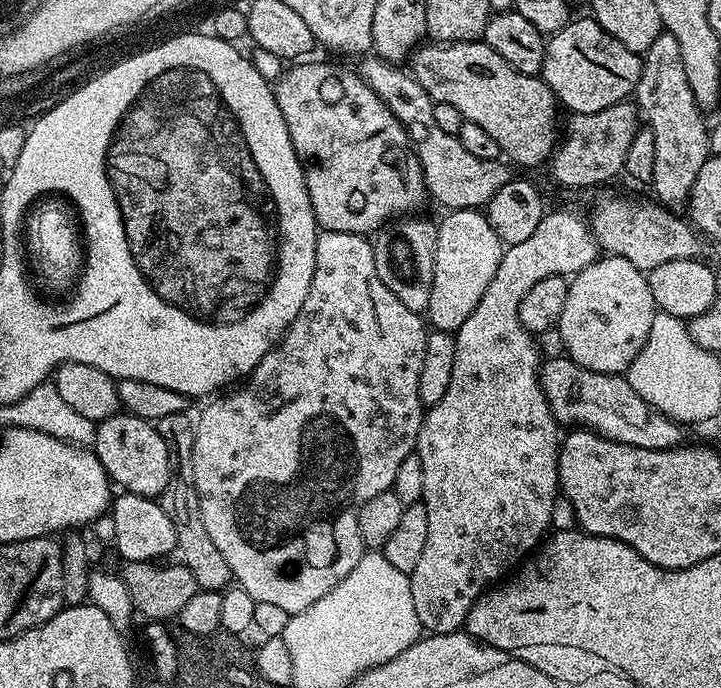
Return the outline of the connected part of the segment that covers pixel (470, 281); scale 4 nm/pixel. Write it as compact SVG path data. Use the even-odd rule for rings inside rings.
M457 208L449 211L436 229L436 253L434 254L434 282L430 290L430 302L426 320L437 332L456 333L474 314L474 306L482 302L486 286L494 279L498 262L502 262L505 245L494 234L487 215L475 208Z

